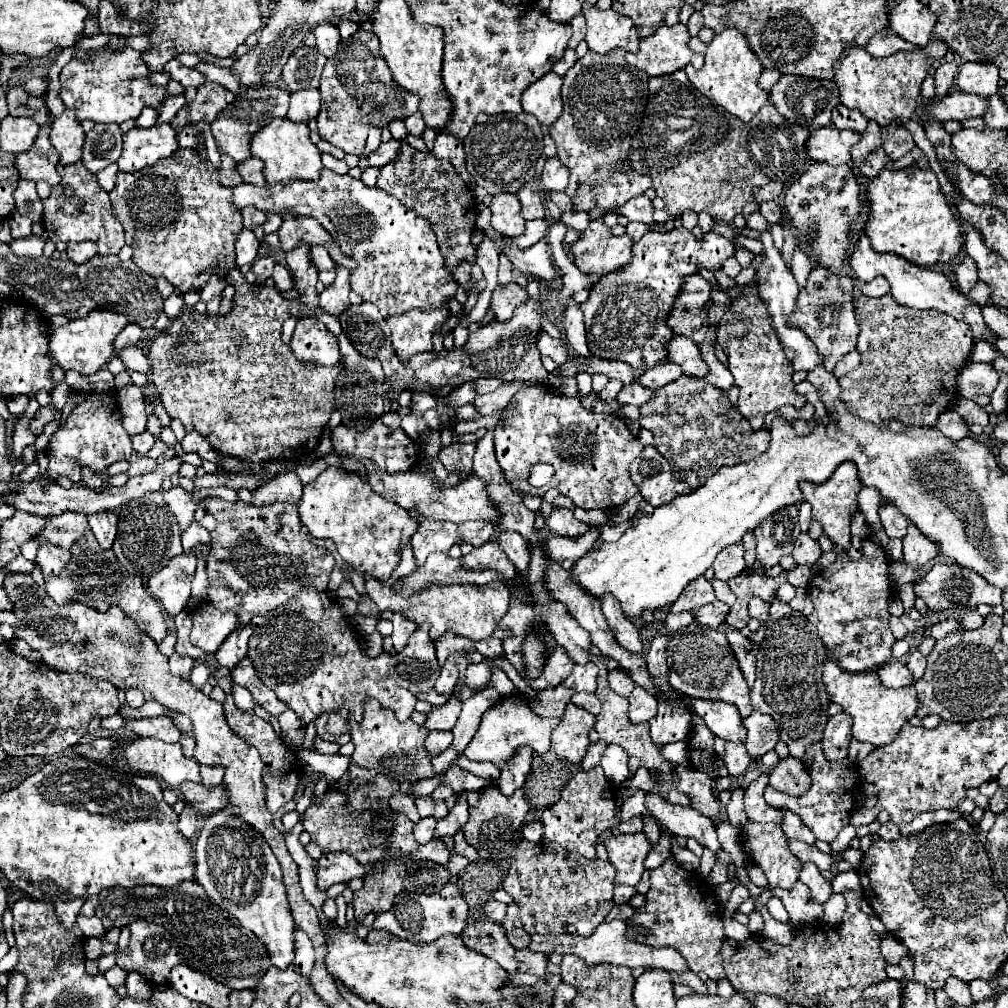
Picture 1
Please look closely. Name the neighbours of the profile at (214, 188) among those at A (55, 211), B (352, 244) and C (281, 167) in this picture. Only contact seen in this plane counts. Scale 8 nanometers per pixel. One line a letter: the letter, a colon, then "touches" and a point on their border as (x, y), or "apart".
A: touches (116, 218)
B: touches (234, 201)
C: apart

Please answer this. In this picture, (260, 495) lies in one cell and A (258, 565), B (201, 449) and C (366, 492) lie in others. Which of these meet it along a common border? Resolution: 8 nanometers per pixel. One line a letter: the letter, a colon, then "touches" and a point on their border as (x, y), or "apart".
A: touches (271, 504)
B: apart
C: touches (301, 493)

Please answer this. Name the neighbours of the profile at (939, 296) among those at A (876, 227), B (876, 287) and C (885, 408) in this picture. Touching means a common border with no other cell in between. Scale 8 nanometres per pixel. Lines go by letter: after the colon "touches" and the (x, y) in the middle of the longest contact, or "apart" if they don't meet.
A: touches (894, 253)
B: touches (884, 278)
C: touches (936, 310)

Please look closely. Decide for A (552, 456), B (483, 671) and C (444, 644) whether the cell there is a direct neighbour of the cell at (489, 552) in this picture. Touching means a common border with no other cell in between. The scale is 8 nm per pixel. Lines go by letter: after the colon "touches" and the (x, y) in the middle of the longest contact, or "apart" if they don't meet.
A: apart
B: apart
C: apart

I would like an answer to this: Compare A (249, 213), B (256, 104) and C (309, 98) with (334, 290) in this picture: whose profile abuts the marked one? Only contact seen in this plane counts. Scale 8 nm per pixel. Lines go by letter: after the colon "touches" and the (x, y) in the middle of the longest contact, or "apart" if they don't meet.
A: apart
B: apart
C: apart

